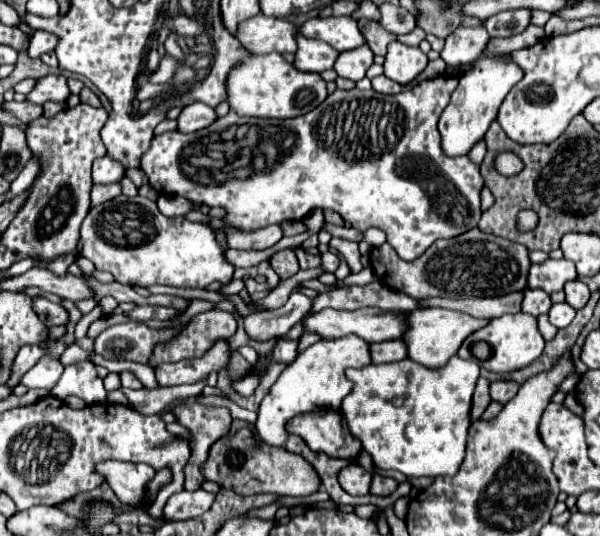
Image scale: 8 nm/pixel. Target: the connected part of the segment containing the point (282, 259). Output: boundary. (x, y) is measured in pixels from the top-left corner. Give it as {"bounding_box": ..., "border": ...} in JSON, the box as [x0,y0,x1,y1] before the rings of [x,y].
{"bounding_box":[269,250,299,280],"border":[[[281,250],[281,252],[275,252],[269,262],[273,264],[275,272],[279,274],[281,280],[287,280],[291,278],[293,274],[299,272],[299,264],[297,264],[297,258],[295,258],[295,252],[293,250]]]}

